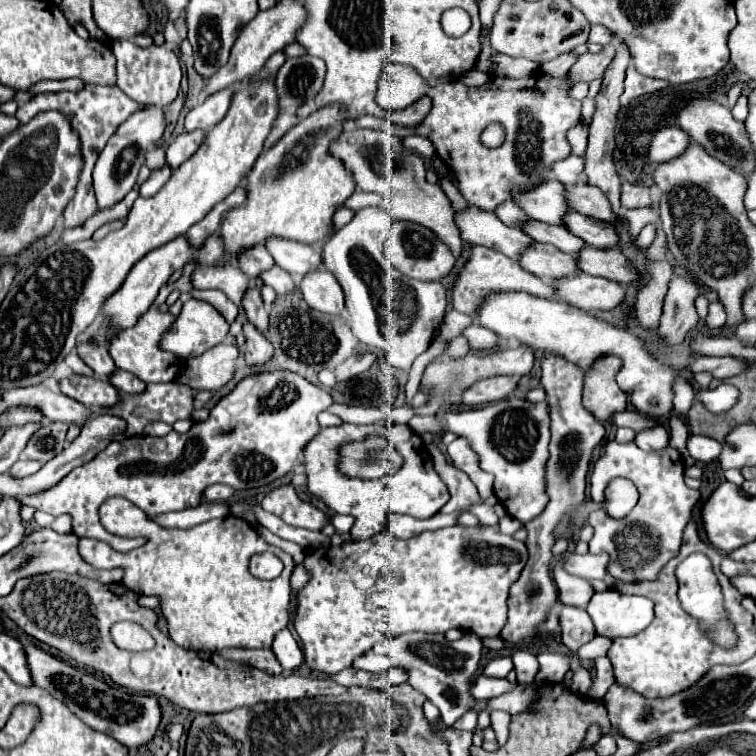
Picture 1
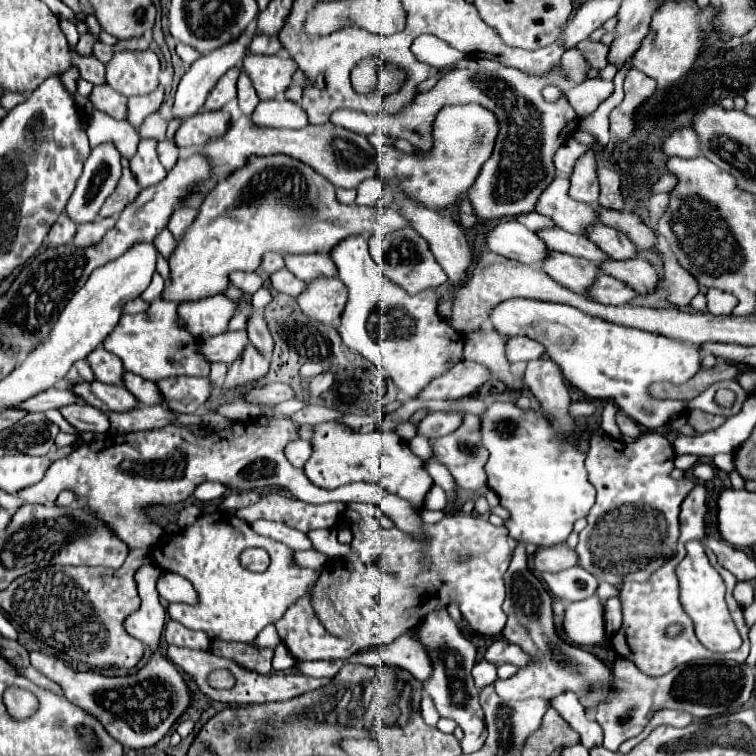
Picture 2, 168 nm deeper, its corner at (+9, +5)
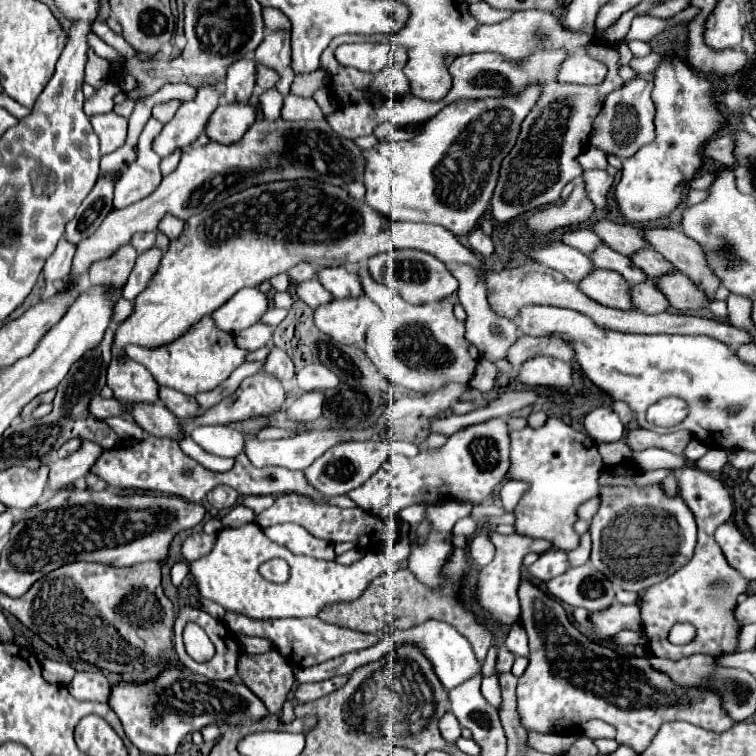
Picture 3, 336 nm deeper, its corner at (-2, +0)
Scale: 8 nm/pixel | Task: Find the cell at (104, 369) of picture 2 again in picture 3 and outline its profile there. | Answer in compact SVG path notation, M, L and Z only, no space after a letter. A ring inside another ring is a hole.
M122 356L110 362L108 368L108 388L114 392L114 398L118 398L124 404L152 404L158 402L158 382L152 378L152 374L134 360Z

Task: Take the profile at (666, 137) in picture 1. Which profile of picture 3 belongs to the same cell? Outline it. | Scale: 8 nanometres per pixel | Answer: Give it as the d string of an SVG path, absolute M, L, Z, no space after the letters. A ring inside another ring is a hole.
M732 134L718 136L718 138L708 142L706 156L718 160L720 164L724 164L728 168L732 168L732 166L736 166L736 158L732 158L732 150L734 150L734 138L732 138Z

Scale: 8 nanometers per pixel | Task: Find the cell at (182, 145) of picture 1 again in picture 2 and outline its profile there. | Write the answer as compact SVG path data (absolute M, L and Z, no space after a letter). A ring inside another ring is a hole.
M201 111L195 113L193 117L187 117L181 127L177 129L173 143L183 149L183 147L195 147L201 149L209 139L221 137L227 133L231 123L231 115L223 111Z

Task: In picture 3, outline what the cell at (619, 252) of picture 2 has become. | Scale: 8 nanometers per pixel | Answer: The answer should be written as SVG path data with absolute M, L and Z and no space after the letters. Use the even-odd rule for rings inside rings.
M644 248L644 250L640 250L638 254L634 254L634 256L632 256L632 262L634 262L638 268L642 268L648 278L660 278L660 276L664 276L664 274L674 272L674 266L672 266L662 254L658 254L658 252L652 250L652 248Z

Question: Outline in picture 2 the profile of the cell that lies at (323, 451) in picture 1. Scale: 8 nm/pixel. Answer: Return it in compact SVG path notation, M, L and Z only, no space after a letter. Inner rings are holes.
M329 421L313 427L311 435L313 453L305 463L307 479L323 489L337 489L341 485L353 481L367 481L385 487L389 493L409 501L415 509L419 509L425 501L425 495L433 487L433 479L423 467L423 461L409 449L407 441L401 439L395 431L375 429L371 433L361 433L345 423Z

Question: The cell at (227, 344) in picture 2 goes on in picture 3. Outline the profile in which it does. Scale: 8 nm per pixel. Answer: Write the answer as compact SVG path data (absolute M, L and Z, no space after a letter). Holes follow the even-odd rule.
M260 322L260 324L250 326L248 330L242 330L240 334L236 334L236 344L246 350L258 350L272 340L272 330L274 330L272 326Z

